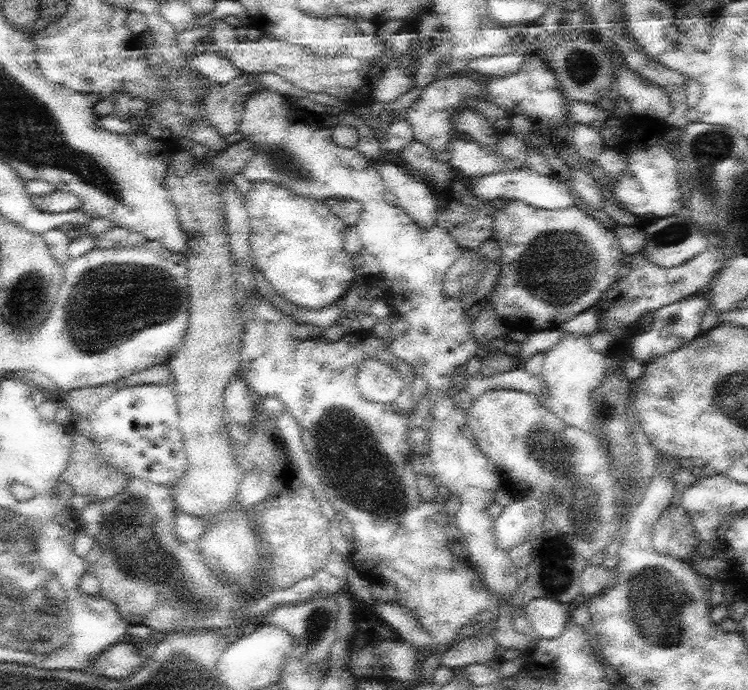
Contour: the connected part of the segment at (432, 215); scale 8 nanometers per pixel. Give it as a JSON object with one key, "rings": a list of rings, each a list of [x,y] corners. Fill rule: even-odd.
{"rings":[[[386,161],[380,165],[385,190],[398,198],[400,207],[420,226],[422,231],[436,225],[437,199],[428,183],[417,175],[411,175],[401,164]]]}

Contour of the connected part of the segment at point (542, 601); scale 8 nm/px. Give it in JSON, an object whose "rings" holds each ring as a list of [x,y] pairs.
{"rings":[[[540,597],[525,606],[525,613],[536,634],[544,639],[560,638],[568,627],[570,609],[559,600]]]}

